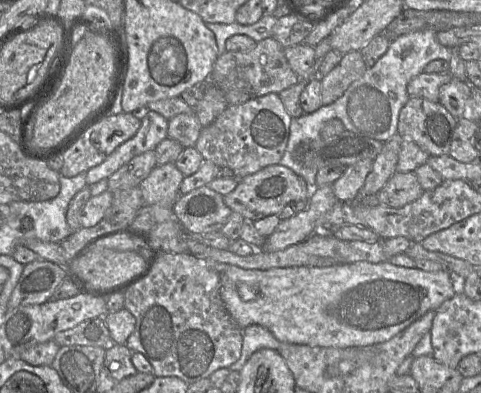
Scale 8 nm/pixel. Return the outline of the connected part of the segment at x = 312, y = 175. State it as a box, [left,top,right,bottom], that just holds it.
[278,29,453,190]

